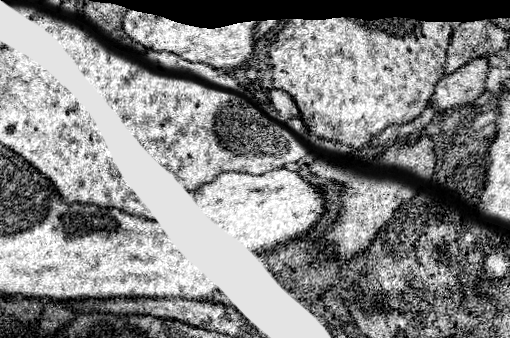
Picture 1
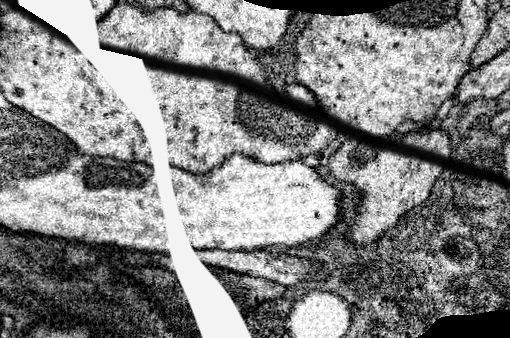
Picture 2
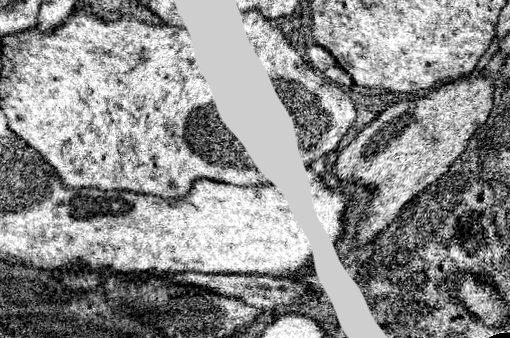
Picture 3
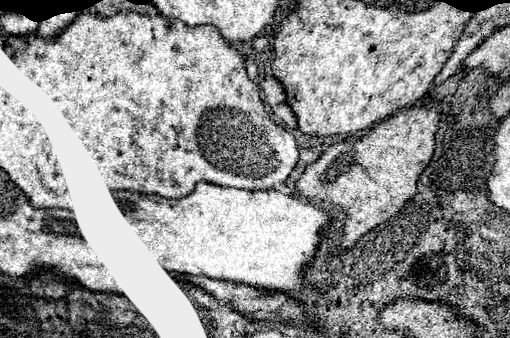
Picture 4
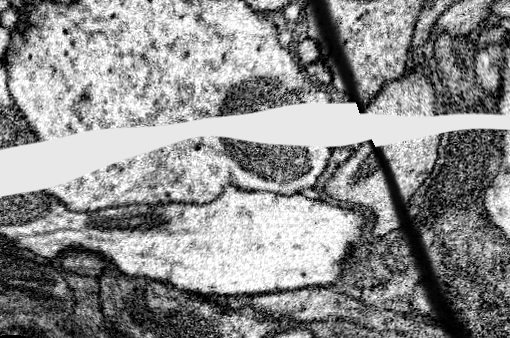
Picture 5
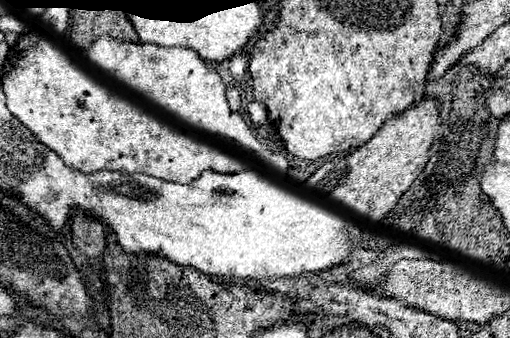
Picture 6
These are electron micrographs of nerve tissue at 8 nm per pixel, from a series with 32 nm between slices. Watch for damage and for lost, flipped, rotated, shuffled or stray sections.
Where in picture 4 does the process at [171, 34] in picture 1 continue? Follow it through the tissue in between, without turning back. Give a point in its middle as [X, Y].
[240, 6]

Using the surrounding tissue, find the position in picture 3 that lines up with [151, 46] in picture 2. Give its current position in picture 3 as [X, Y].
[117, 52]

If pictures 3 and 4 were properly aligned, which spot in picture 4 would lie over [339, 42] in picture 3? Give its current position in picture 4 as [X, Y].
[296, 74]

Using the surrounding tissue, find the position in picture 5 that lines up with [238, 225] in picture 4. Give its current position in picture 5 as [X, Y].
[259, 231]

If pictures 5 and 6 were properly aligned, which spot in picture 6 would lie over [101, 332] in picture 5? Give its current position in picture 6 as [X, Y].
[108, 326]

